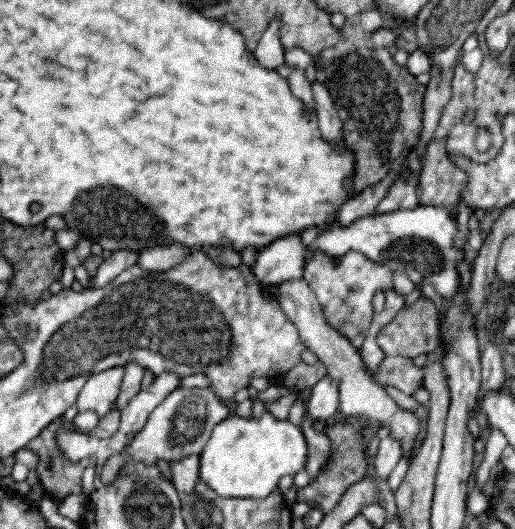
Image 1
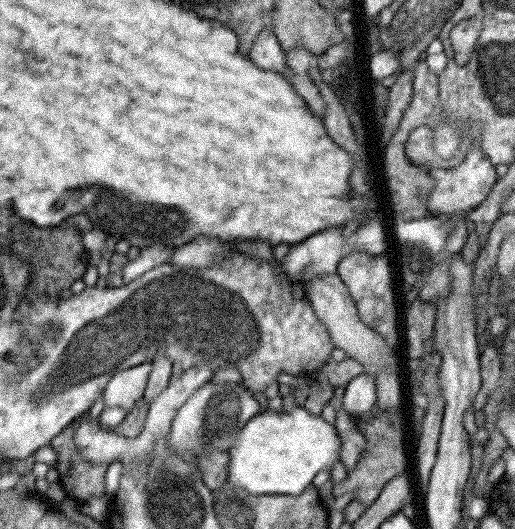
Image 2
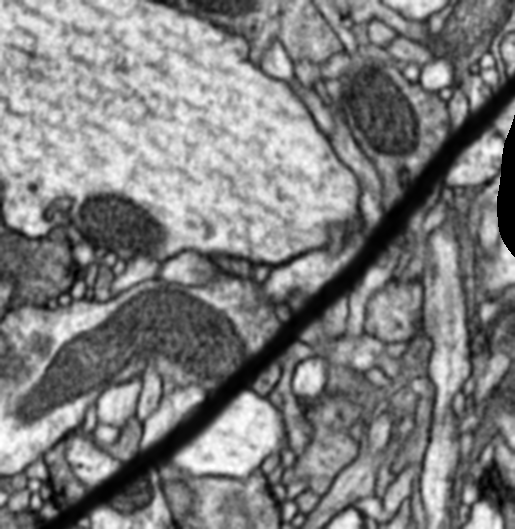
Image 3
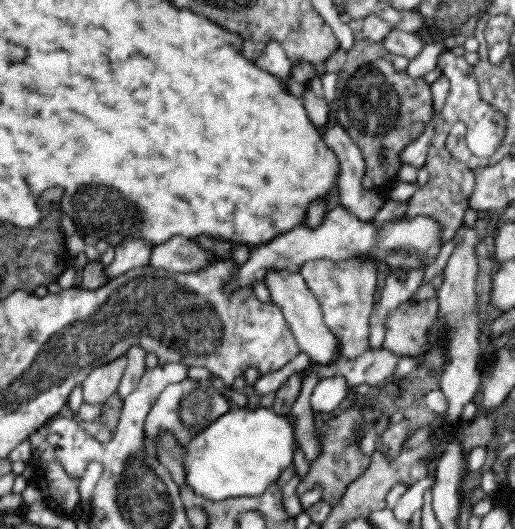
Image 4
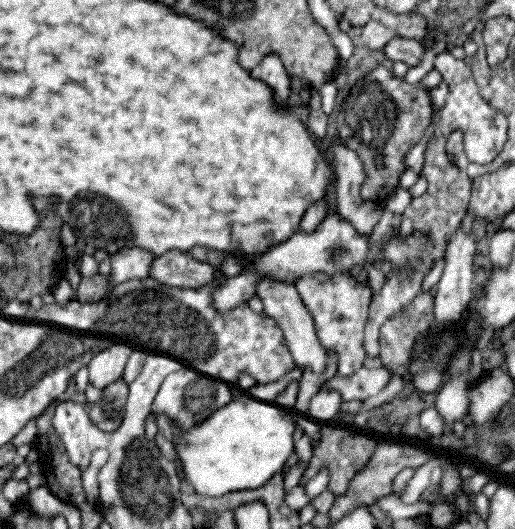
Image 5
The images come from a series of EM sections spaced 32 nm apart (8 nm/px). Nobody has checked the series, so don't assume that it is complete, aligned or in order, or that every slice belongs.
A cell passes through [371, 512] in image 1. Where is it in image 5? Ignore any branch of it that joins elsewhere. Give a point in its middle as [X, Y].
[394, 507]

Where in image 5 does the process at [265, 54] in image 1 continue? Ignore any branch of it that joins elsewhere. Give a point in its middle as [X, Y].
[271, 71]

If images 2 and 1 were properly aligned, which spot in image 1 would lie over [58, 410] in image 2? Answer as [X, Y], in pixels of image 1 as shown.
[35, 411]

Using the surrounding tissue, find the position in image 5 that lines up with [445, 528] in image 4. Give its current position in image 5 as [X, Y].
[452, 509]

